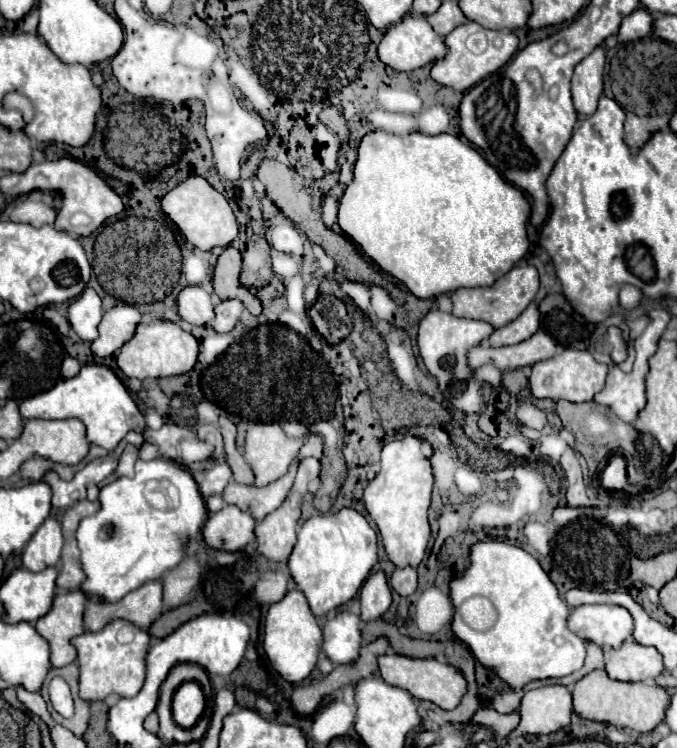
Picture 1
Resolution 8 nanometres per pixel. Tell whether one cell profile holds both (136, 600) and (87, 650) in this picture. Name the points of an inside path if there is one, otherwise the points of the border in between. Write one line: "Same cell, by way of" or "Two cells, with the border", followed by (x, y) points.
Two cells, with the border (85, 630), (89, 630), (89, 632), (101, 631), (108, 623), (116, 619), (129, 621), (136, 624), (136, 627), (148, 630)

